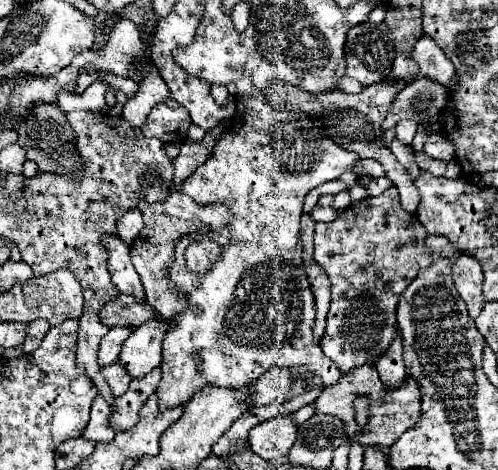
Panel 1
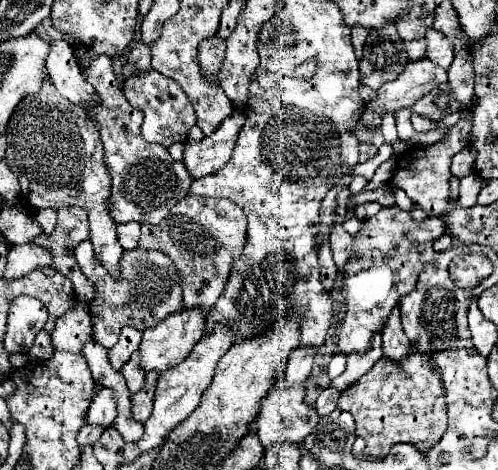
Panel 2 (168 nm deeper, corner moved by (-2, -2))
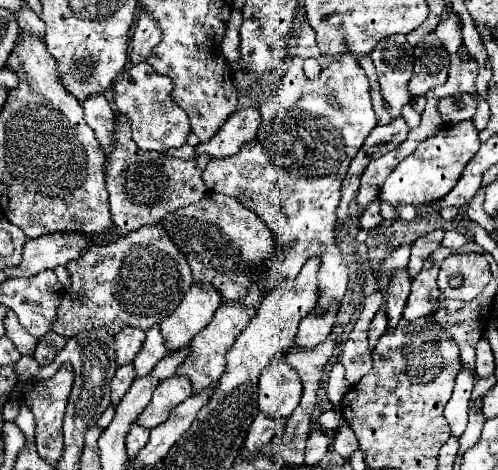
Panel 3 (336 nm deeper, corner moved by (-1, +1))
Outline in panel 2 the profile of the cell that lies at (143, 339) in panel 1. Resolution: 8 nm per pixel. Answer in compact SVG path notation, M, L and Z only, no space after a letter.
M181 309L175 315L169 315L161 323L157 323L155 327L147 327L147 331L143 331L143 341L139 345L143 371L149 371L149 369L163 371L167 367L179 363L183 357L187 357L191 353L191 347L201 337L203 337L203 311L201 309L193 309L193 311Z

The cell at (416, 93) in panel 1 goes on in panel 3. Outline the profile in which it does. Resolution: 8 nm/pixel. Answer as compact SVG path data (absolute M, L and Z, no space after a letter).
M472 94L448 96L438 102L438 110L446 124L458 124L462 120L472 120L476 106L478 106L478 102Z

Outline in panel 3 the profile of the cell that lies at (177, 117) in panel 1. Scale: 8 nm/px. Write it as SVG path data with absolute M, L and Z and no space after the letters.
M148 62L136 64L128 72L124 72L120 80L116 80L112 92L116 110L130 122L132 138L140 150L166 152L170 148L180 148L186 144L186 138L190 134L188 116L170 98L172 82L166 76L156 74Z

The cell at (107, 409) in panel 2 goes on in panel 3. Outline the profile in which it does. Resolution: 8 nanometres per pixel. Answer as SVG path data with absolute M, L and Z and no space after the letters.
M126 364L126 366L120 366L116 370L116 376L110 384L110 390L112 390L112 402L118 404L122 400L122 396L126 394L126 390L130 388L130 384L134 382L134 366L132 364Z

